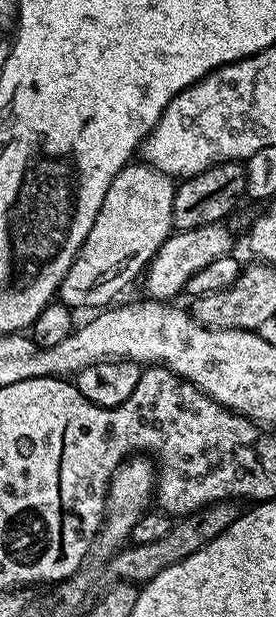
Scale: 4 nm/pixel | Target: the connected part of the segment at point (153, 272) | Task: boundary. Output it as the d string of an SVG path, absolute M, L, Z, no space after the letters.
M217 221L204 227L196 227L185 231L171 232L170 237L158 248L156 255L150 260L148 268L144 273L144 282L146 281L147 298L169 302L179 292L185 290L188 279L200 271L200 267L208 267L212 259L233 254L234 233L229 229L229 224Z

